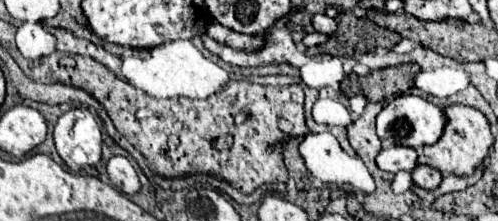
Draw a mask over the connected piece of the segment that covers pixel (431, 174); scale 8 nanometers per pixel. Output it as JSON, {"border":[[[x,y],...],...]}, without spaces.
{"border":[[[417,165],[415,171],[411,173],[411,177],[413,177],[415,185],[419,185],[423,189],[437,189],[441,185],[441,181],[443,181],[443,177],[441,177],[441,173],[437,169],[425,167],[425,165]]]}

